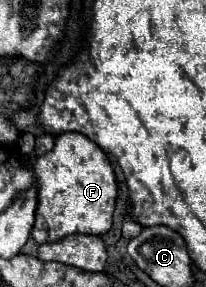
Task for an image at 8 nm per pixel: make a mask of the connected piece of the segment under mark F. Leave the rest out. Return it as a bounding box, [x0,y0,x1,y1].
[31,132,117,244]

